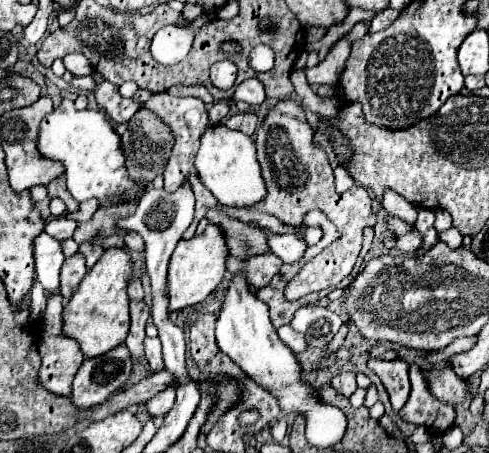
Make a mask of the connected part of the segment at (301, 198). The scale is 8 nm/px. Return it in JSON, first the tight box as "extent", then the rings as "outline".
{"extent":[250,100,376,300],"outline":[[[280,100],[268,112],[268,116],[262,120],[262,126],[256,132],[256,148],[258,148],[258,162],[260,162],[260,168],[262,168],[262,178],[266,178],[266,190],[268,192],[266,192],[266,198],[260,200],[260,204],[252,204],[250,210],[258,210],[258,212],[264,212],[264,214],[272,214],[278,220],[282,220],[284,224],[302,224],[304,216],[312,208],[318,208],[318,210],[322,210],[328,216],[328,220],[334,220],[334,226],[340,232],[340,240],[336,242],[336,248],[338,246],[342,248],[342,274],[296,274],[290,280],[290,284],[286,286],[286,292],[284,292],[286,298],[288,300],[298,300],[298,298],[302,298],[302,296],[306,296],[310,292],[318,292],[318,290],[324,290],[324,288],[334,288],[354,268],[354,262],[356,262],[358,252],[360,252],[362,230],[366,226],[374,226],[376,224],[376,216],[374,216],[372,206],[370,206],[372,200],[368,196],[368,190],[366,188],[360,188],[356,184],[350,190],[346,190],[344,194],[338,194],[334,190],[334,178],[332,178],[332,168],[330,168],[328,154],[320,146],[314,144],[314,130],[308,124],[302,106],[296,104],[294,100]]]}

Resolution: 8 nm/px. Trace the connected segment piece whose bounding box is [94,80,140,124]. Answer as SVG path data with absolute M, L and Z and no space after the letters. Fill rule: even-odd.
M104 80L102 84L96 86L96 100L100 104L102 110L106 110L110 114L110 118L114 122L128 122L134 112L140 108L140 102L134 100L134 98L124 98L120 92L118 92L118 86Z

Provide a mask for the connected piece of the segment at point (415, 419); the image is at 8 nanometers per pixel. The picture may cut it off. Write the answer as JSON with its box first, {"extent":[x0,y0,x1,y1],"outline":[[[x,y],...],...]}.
{"extent":[398,364,455,434],"outline":[[[410,364],[410,382],[410,398],[398,412],[402,420],[412,422],[416,426],[426,426],[432,434],[442,434],[450,426],[455,426],[455,407],[438,402],[432,392],[428,392],[428,384],[424,384],[424,372],[416,364]]]}

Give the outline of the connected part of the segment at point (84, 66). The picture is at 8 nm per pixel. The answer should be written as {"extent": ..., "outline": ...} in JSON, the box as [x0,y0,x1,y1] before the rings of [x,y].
{"extent":[63,53,94,76],"outline":[[[70,53],[63,58],[66,70],[72,72],[74,76],[89,76],[94,68],[82,53]]]}

